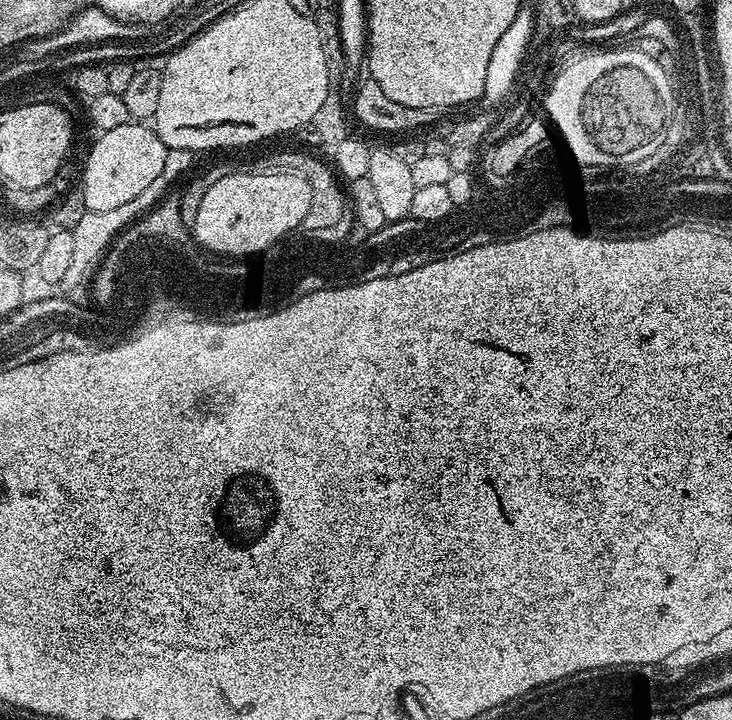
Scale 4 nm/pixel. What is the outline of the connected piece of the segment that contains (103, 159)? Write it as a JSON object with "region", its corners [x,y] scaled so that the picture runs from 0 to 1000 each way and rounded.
{"region":[[[176,169],[172,175],[161,175],[161,181],[138,183],[130,192],[115,228],[113,288],[122,294],[161,292],[161,286],[183,281],[227,231],[227,214],[232,207],[201,171]]]}

